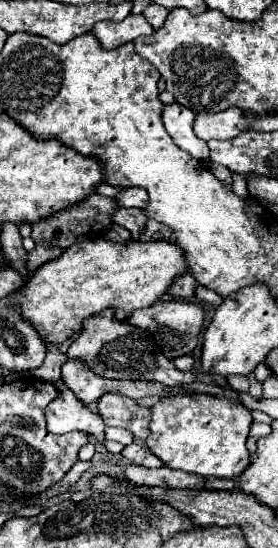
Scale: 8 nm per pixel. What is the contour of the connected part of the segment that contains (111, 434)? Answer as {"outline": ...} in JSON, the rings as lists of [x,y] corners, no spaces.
{"outline":[[[107,427],[105,429],[105,439],[113,439],[113,441],[119,441],[123,445],[129,445],[133,441],[131,433],[127,433],[125,429],[119,429],[119,427]]]}

